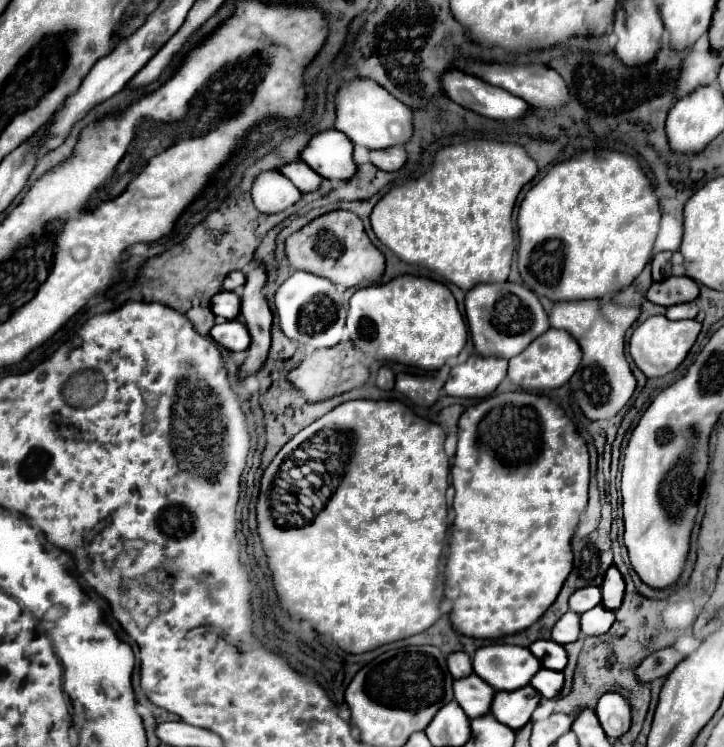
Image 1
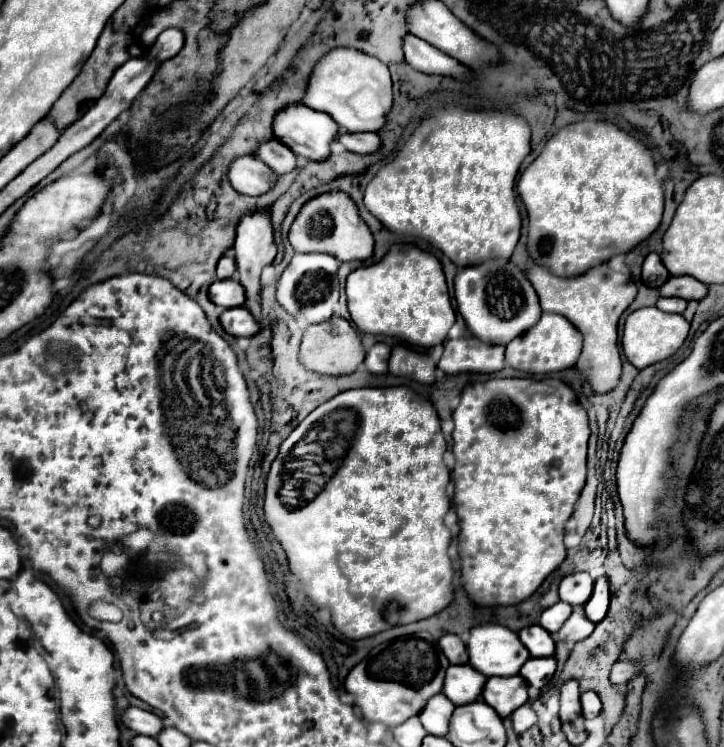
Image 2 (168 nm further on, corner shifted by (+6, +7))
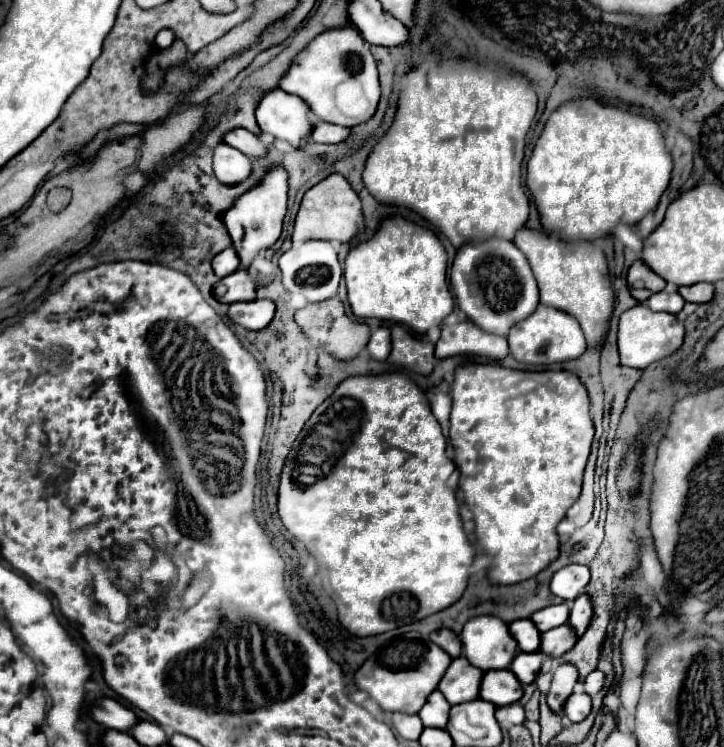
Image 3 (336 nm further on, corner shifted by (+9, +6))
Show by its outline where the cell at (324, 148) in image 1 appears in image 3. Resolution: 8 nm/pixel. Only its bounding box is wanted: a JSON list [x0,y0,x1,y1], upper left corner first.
[256,88,312,148]

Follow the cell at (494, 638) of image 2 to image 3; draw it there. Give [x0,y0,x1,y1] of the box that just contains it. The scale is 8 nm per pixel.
[460,616,520,672]

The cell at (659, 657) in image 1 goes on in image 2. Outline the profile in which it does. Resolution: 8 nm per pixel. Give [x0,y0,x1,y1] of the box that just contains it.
[611,661,639,685]

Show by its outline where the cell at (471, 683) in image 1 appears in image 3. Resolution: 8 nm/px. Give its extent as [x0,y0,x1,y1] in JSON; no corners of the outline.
[438,656,484,704]

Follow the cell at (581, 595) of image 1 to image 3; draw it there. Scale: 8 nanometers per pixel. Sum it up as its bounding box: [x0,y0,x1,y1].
[550,564,590,602]

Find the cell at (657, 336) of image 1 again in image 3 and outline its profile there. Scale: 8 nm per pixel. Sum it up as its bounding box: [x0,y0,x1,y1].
[618,304,684,370]

